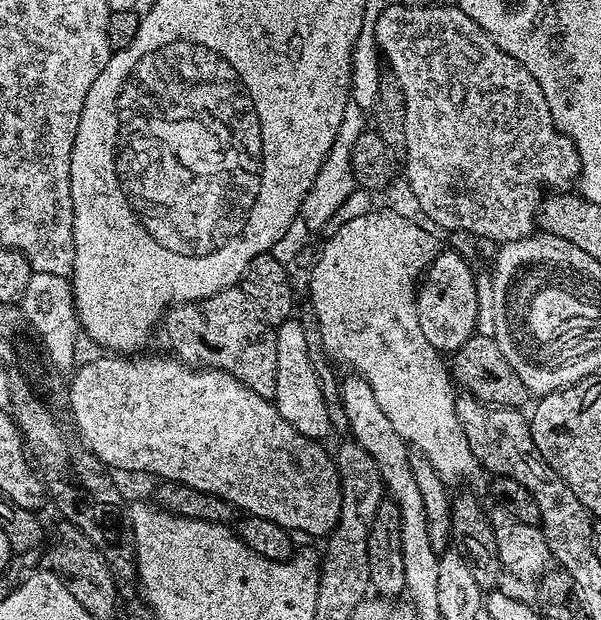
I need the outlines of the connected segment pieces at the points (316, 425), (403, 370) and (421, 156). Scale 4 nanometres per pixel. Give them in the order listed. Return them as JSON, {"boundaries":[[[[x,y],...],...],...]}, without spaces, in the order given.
{"boundaries":[[[[290,318],[275,329],[278,373],[274,403],[282,418],[304,437],[322,440],[330,430],[330,412],[310,356],[308,338],[295,320]]],[[[373,208],[337,227],[336,232],[324,240],[324,249],[312,268],[312,281],[308,284],[312,291],[312,308],[320,323],[320,340],[334,359],[349,364],[353,373],[370,382],[370,390],[386,414],[387,427],[398,430],[405,444],[415,449],[426,462],[430,462],[445,484],[460,484],[456,486],[473,492],[482,502],[487,501],[490,480],[478,458],[474,458],[470,442],[466,442],[466,430],[462,430],[462,422],[458,422],[457,395],[452,392],[453,377],[445,361],[444,364],[440,361],[441,353],[426,340],[418,324],[416,295],[422,272],[408,261],[407,255],[404,256],[412,240],[408,240],[408,236],[400,236],[400,228],[408,228],[408,223],[413,219],[390,208],[379,208]]],[[[403,2],[389,3],[378,14],[376,32],[374,35],[379,55],[386,61],[387,67],[397,75],[398,85],[405,96],[405,138],[402,151],[408,157],[404,160],[404,168],[408,171],[408,188],[416,199],[416,204],[440,228],[446,228],[449,233],[454,231],[470,231],[497,242],[517,240],[523,236],[532,236],[538,224],[540,205],[548,190],[564,190],[568,183],[575,181],[580,175],[580,151],[565,132],[556,125],[556,120],[550,114],[550,106],[546,102],[546,94],[542,94],[542,86],[523,66],[510,54],[506,54],[486,34],[486,30],[478,26],[472,14],[463,12],[458,6],[452,8],[448,4],[440,4],[437,8],[430,6],[412,7]]]]}

